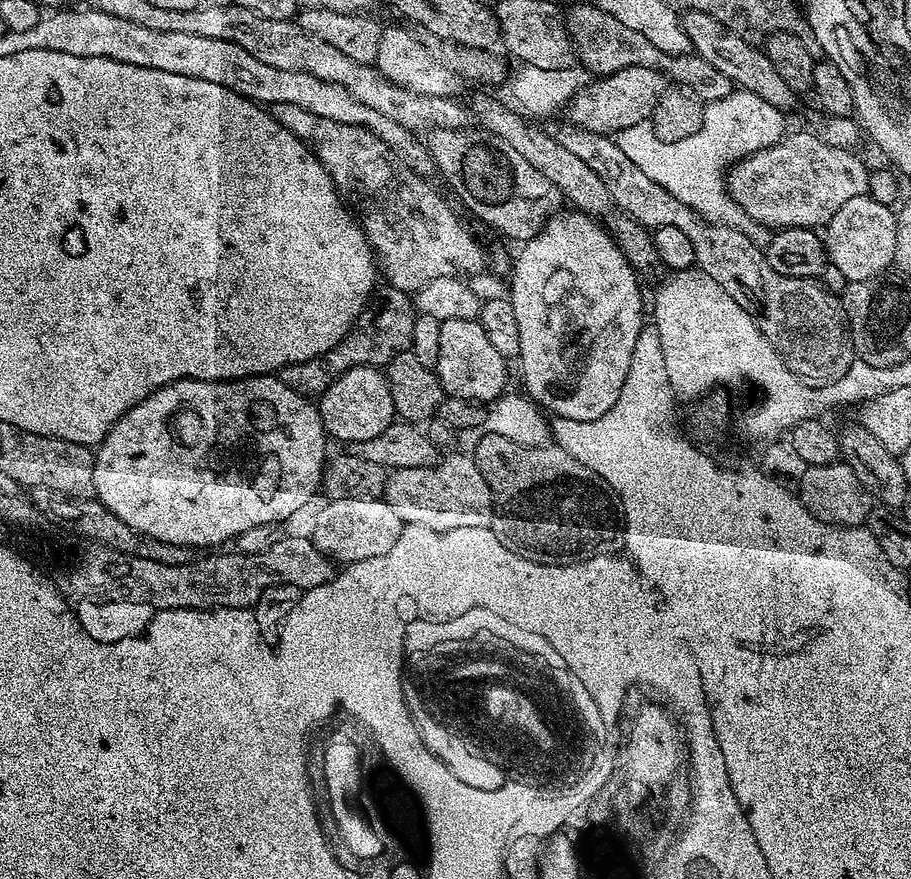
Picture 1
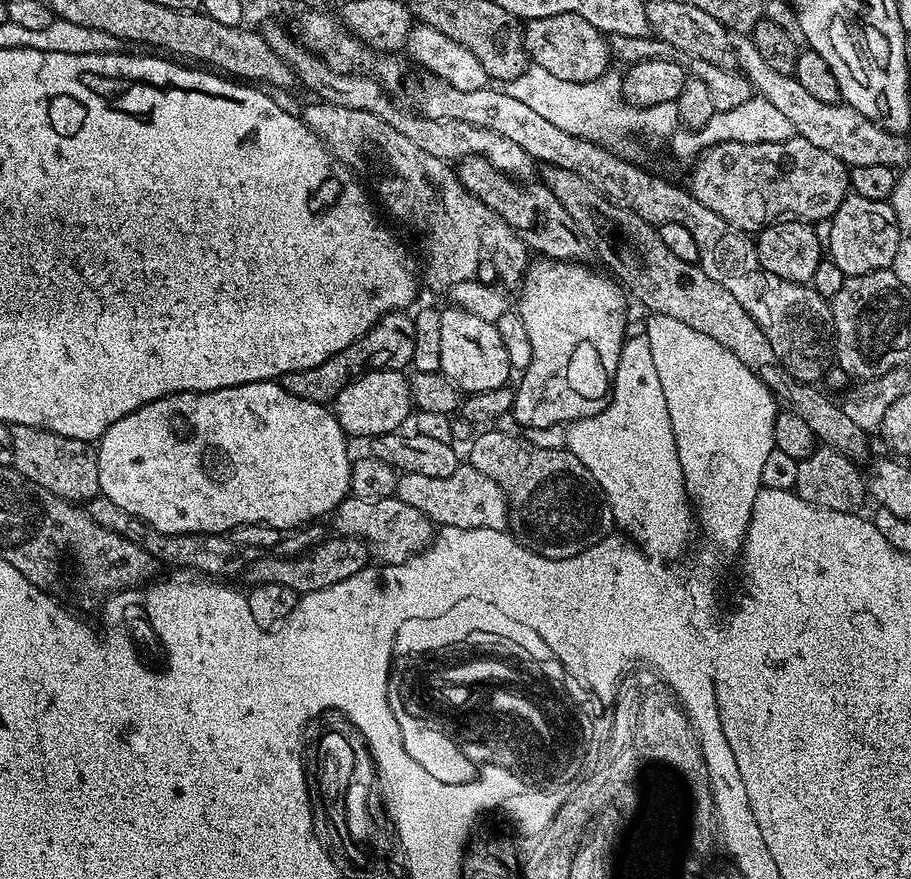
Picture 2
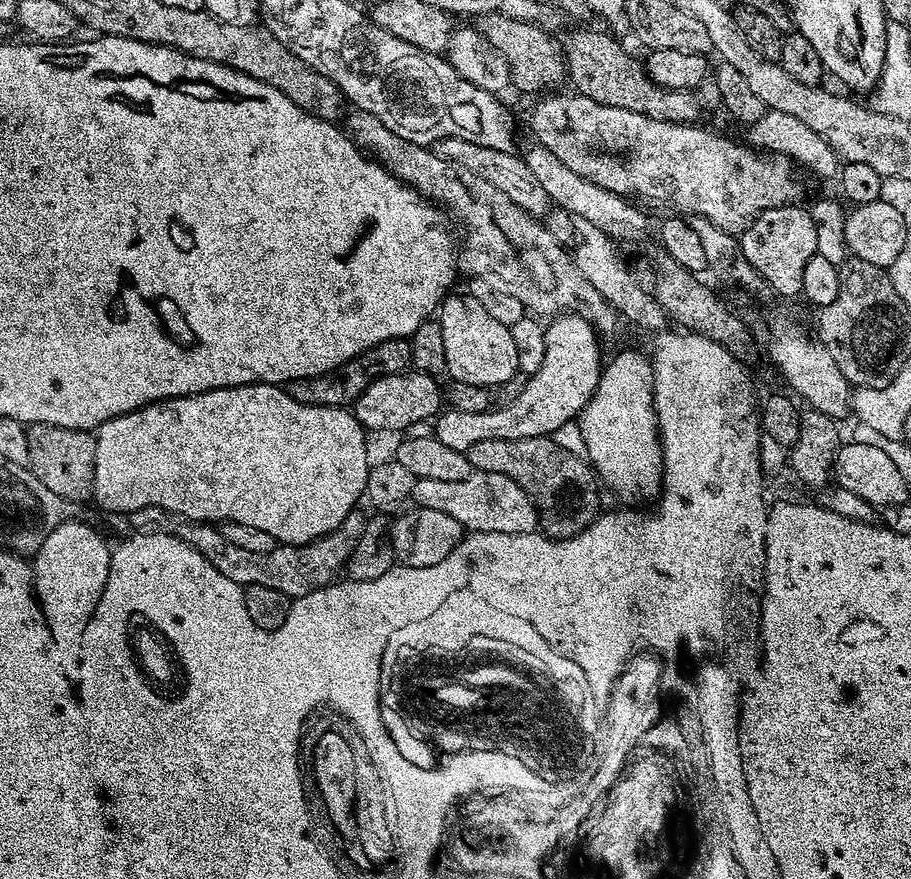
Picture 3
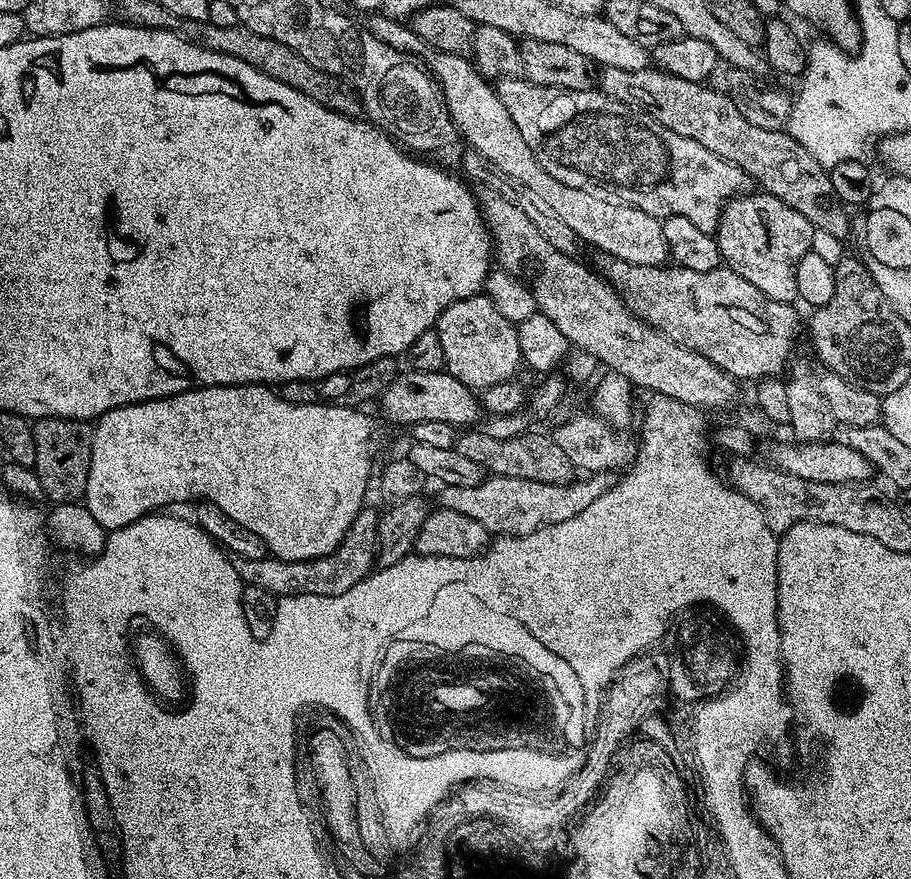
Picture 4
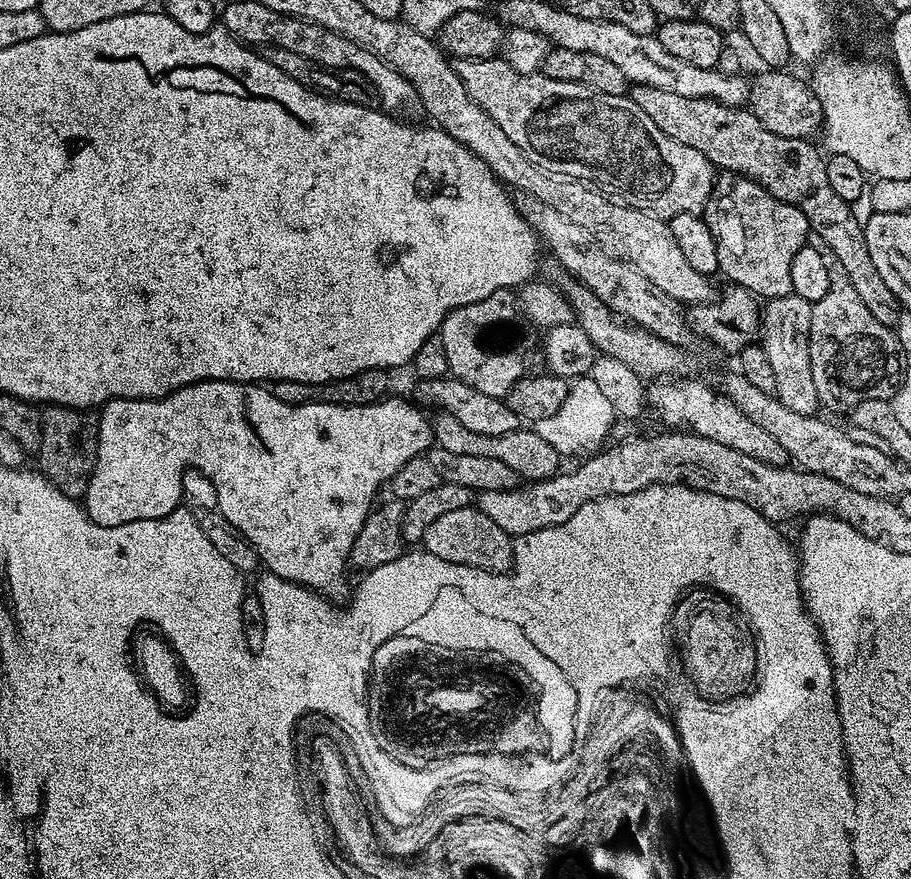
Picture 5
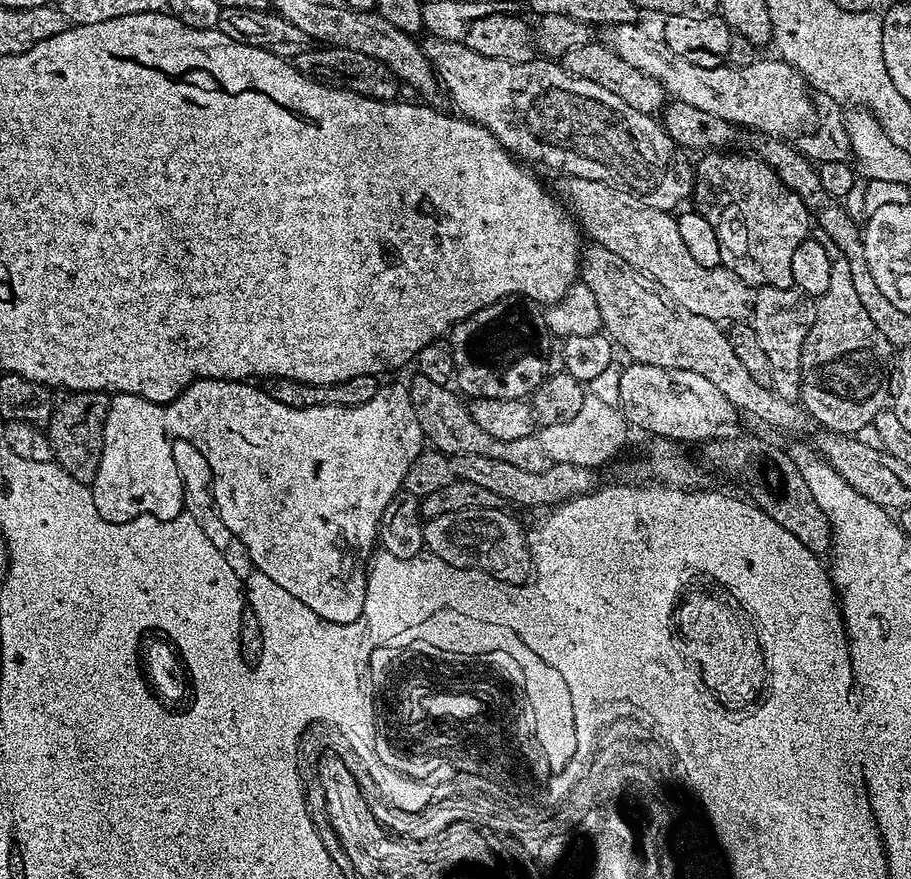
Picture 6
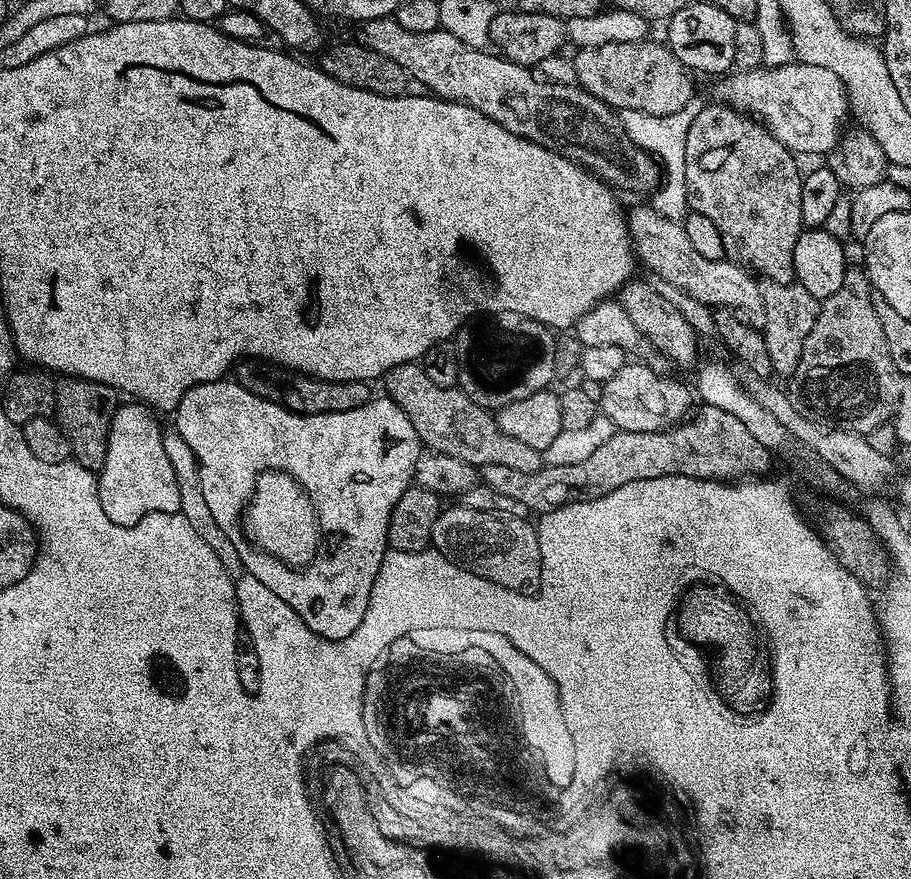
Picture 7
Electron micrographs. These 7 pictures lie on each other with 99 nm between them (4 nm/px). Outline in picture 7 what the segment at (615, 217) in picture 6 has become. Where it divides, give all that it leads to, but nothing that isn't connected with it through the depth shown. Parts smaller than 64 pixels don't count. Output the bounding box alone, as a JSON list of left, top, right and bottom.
[626,206,763,329]

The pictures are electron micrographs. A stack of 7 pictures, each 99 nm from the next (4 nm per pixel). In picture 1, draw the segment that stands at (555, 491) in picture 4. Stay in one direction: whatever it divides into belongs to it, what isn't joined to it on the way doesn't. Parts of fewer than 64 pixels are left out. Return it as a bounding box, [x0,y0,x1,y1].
[383,454,492,532]

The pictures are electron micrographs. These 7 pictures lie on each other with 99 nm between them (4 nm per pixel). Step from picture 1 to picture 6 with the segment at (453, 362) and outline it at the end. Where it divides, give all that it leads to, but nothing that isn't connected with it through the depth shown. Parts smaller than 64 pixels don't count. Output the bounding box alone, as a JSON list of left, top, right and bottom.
[450,296,549,400]

